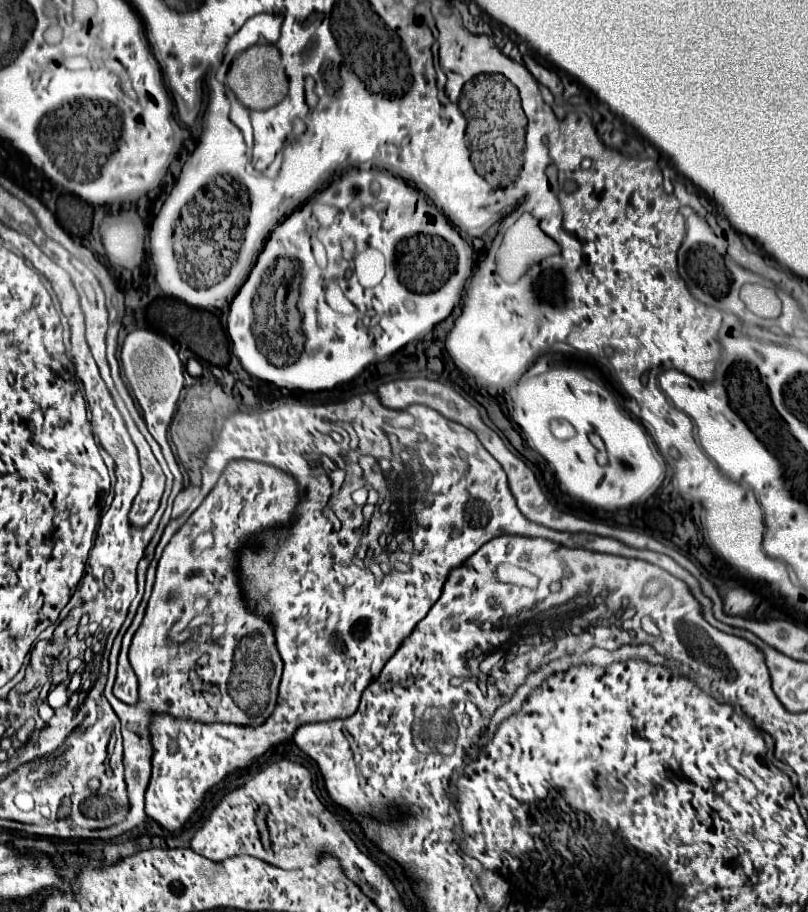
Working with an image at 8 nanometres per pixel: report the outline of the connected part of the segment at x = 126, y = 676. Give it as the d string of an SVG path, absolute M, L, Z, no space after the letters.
M124 643L124 651L118 659L118 677L114 683L114 695L122 703L136 703L138 701L138 679L128 663L128 643Z

